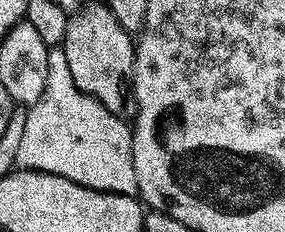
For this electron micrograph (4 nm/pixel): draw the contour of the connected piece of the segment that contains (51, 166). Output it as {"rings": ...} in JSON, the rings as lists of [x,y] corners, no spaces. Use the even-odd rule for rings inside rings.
{"rings":[[[49,50],[46,89],[42,91],[40,100],[33,107],[27,108],[27,112],[26,126],[22,129],[22,142],[18,145],[16,158],[16,167],[19,170],[54,173],[73,179],[84,187],[93,187],[95,191],[109,191],[115,195],[135,196],[139,192],[138,177],[134,171],[132,127],[125,120],[110,113],[106,105],[78,89],[74,76],[70,73],[70,64],[66,61],[64,50]],[[84,166],[92,167],[89,175],[83,175]]]}

